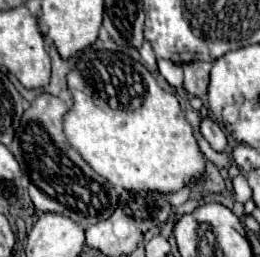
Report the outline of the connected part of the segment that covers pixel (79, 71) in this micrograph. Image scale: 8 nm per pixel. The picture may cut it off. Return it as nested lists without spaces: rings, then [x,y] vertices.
[[[85,49],[75,57],[75,69],[67,73],[67,85],[73,95],[73,105],[63,115],[65,135],[91,169],[111,185],[127,191],[175,193],[185,185],[185,179],[195,179],[205,173],[205,157],[197,147],[179,101],[173,93],[163,91],[157,79],[131,55],[109,49]]]

